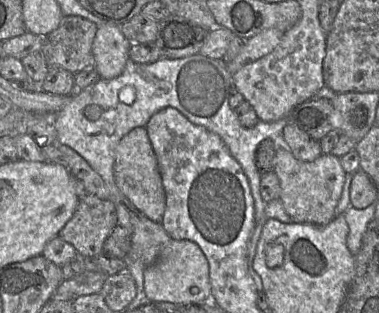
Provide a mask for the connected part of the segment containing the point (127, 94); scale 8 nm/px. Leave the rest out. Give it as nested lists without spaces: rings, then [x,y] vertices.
[[[200,53],[179,59],[162,57],[150,64],[136,63],[129,59],[120,76],[113,79],[100,78],[91,86],[70,94],[68,103],[53,118],[53,125],[57,132],[57,140],[76,151],[103,178],[111,193],[110,201],[116,206],[118,224],[130,232],[130,239],[132,232],[131,212],[124,202],[124,196],[118,188],[114,176],[116,147],[120,140],[132,129],[145,127],[154,114],[167,107],[177,109],[193,124],[206,128],[223,140],[249,180],[255,204],[255,226],[259,223],[264,225],[268,218],[273,218],[283,223],[293,222],[279,199],[266,203],[262,198],[260,191],[261,173],[256,166],[256,150],[258,145],[265,139],[272,139],[276,144],[282,144],[283,129],[289,123],[290,114],[274,122],[258,121],[254,127],[245,128],[240,124],[234,110],[229,106],[229,96],[233,88],[233,75],[229,72],[227,64],[223,59],[209,58]]]

